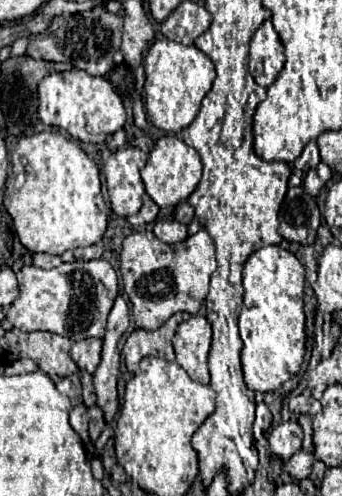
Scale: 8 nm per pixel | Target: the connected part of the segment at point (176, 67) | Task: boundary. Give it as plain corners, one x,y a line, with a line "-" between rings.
161,38
149,48
145,58
145,112
155,128
165,132
181,132
187,128
199,110
203,96
211,90
215,80
213,62
195,46
183,46
179,42

